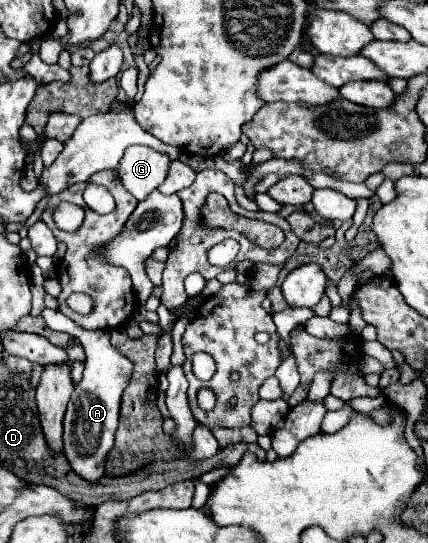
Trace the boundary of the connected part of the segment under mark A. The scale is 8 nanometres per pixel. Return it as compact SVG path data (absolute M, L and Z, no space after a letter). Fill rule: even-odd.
M44 309L42 317L46 325L54 331L64 331L70 337L78 339L86 351L86 367L84 377L76 385L68 411L64 417L64 455L68 459L70 469L80 475L82 479L96 483L104 475L104 461L110 449L114 447L114 433L118 427L118 411L120 411L120 397L126 389L132 373L132 363L122 357L112 344L108 330L82 329L80 325L74 325L66 315L54 309Z

